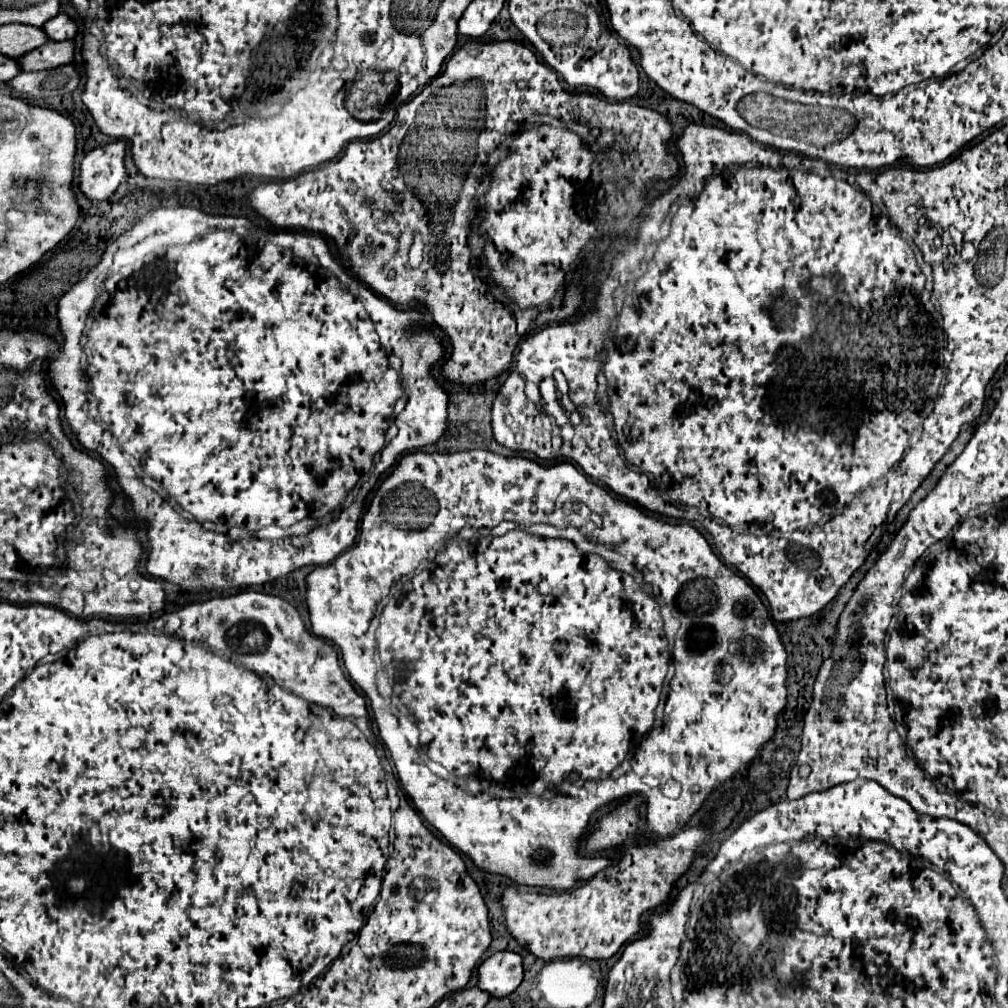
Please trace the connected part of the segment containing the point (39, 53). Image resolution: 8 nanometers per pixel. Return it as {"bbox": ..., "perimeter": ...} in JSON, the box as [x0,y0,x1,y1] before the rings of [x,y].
{"bbox":[18,41,74,71],"perimeter":[[[48,41],[46,45],[40,45],[38,49],[18,57],[18,65],[22,71],[44,71],[54,69],[66,63],[72,63],[74,59],[74,43],[72,41]]]}

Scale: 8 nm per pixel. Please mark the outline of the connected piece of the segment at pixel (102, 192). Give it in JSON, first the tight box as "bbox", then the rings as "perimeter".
{"bbox":[78,141,126,201],"perimeter":[[[112,141],[90,151],[80,163],[78,187],[90,201],[108,199],[126,175],[124,141]]]}

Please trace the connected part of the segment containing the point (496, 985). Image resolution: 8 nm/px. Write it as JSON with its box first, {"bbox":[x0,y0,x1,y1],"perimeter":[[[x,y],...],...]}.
{"bbox":[478,951,522,997],"perimeter":[[[498,951],[478,967],[478,989],[490,997],[508,997],[522,983],[522,957],[512,951]]]}

